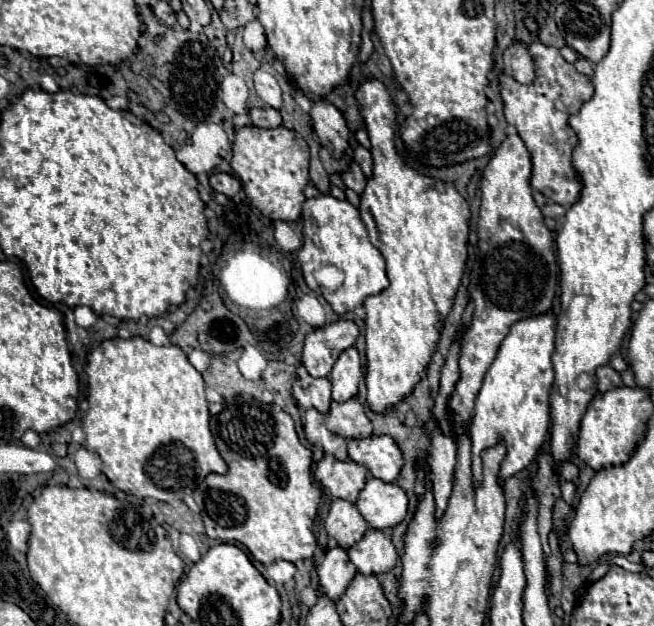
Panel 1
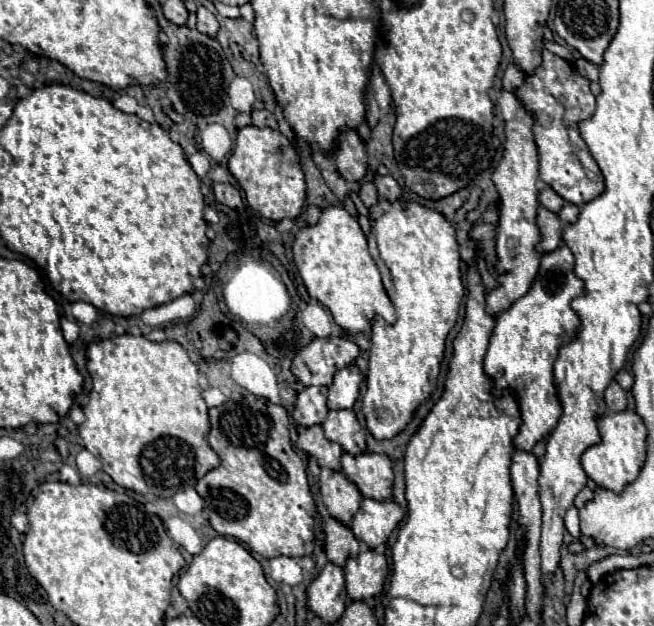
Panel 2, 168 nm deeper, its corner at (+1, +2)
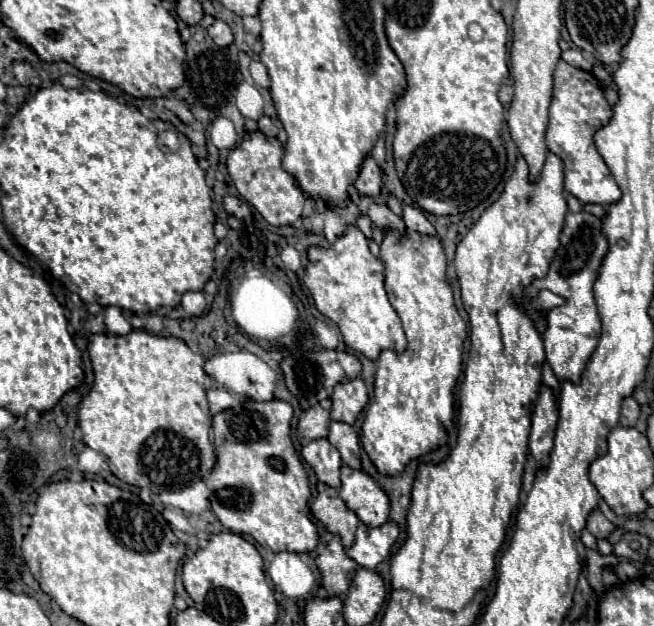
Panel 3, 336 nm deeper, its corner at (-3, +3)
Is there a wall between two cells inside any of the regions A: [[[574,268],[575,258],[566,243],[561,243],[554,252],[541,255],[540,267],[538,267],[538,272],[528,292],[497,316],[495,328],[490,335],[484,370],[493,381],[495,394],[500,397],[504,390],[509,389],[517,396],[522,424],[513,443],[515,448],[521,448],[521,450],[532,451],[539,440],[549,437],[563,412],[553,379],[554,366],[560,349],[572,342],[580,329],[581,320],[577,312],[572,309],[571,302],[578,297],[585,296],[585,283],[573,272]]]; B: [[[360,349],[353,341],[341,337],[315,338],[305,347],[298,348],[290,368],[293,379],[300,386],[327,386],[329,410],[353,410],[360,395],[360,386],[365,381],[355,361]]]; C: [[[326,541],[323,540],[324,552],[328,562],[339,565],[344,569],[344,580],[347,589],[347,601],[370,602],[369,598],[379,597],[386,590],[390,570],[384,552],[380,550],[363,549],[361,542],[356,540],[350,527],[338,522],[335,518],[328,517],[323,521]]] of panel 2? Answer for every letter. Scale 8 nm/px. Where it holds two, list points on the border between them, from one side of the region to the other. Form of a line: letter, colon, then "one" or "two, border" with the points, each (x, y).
A: one
B: two, border (354, 363), (349, 363), (341, 368), (333, 376), (328, 387)
C: two, border (362, 548), (356, 556), (346, 562), (343, 568)

